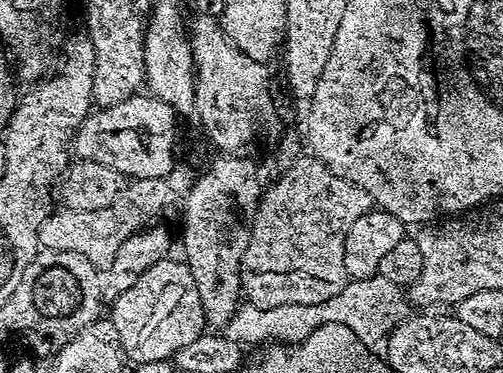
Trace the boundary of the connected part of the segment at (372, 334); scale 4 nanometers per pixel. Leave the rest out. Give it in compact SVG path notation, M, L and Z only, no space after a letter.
M374 276L350 281L339 297L319 304L317 314L321 314L321 318L337 318L335 325L346 326L364 346L373 348L376 342L384 343L389 334L406 320L411 310L408 305L410 303L402 287L391 284L391 280L386 278Z

